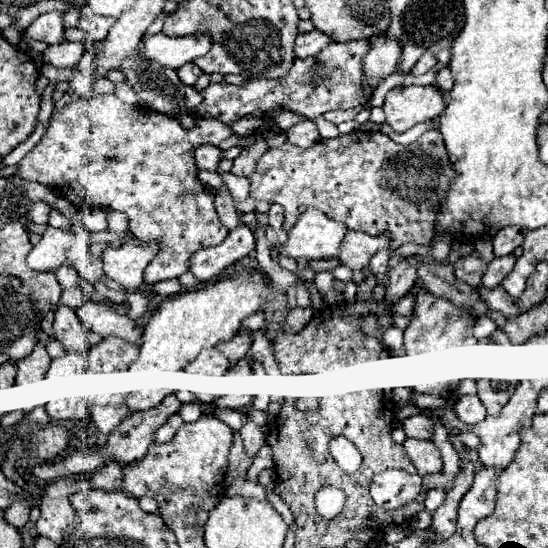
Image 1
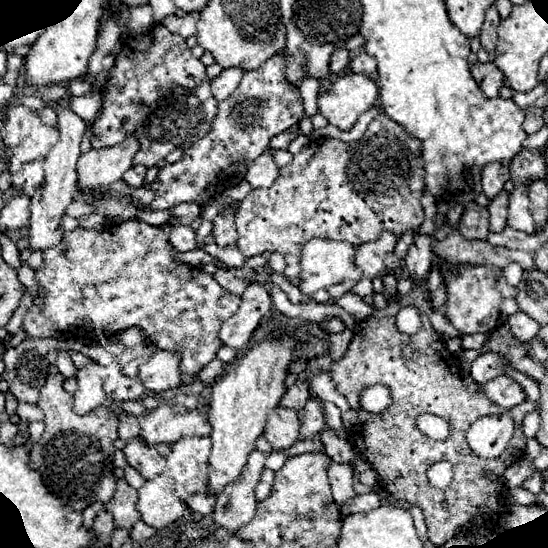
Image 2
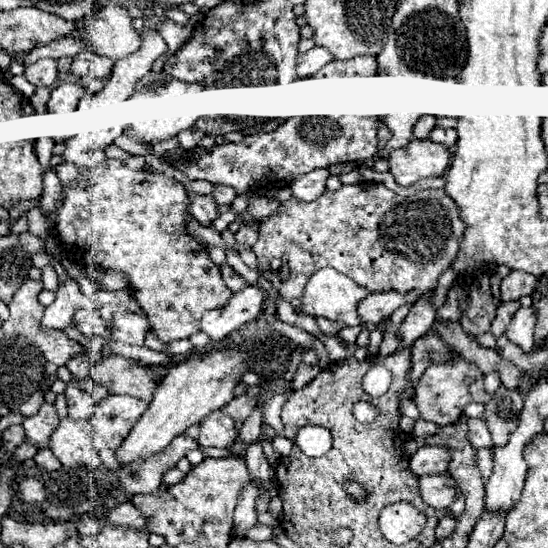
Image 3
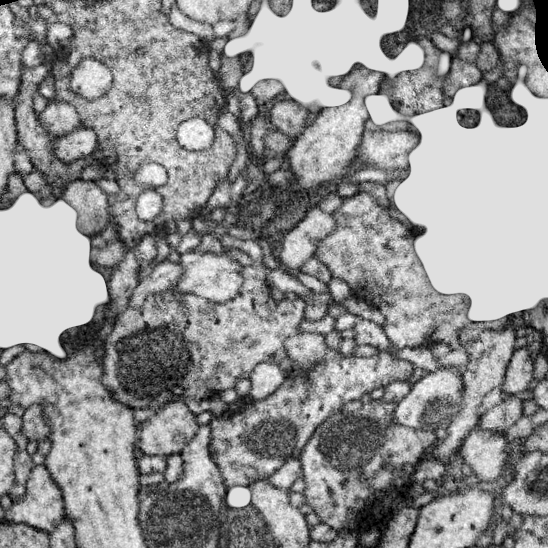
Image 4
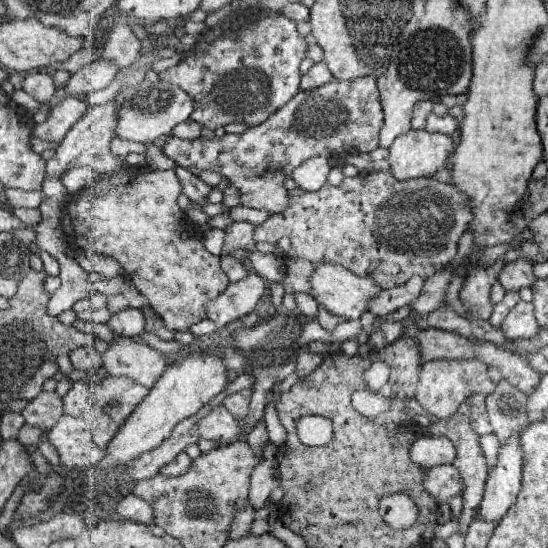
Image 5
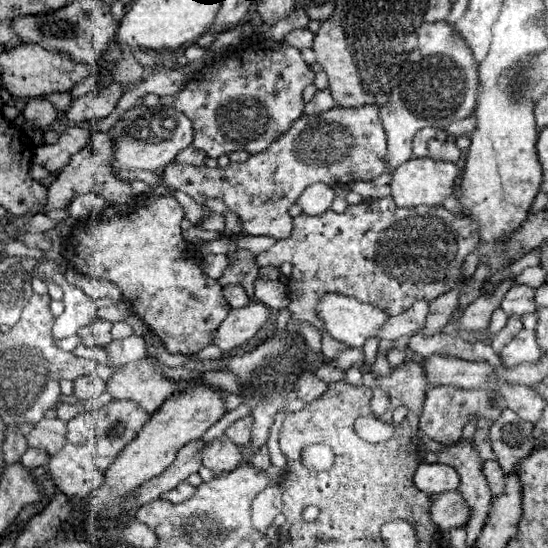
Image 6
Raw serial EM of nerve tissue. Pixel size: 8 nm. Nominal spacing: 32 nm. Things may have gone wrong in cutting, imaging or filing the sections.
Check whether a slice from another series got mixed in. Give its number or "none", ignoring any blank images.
none

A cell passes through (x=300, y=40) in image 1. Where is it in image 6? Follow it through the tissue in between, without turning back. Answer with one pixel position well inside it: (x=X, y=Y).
(x=323, y=101)

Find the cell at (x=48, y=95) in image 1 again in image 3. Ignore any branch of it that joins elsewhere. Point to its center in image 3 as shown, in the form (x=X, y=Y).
(x=51, y=197)

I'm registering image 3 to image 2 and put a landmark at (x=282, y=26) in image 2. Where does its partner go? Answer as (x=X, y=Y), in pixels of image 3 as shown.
(x=385, y=33)

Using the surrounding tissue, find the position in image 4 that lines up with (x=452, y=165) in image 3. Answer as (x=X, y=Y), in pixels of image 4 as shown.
(x=135, y=437)

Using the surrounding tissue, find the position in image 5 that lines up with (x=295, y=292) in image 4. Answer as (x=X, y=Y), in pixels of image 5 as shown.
(x=258, y=251)

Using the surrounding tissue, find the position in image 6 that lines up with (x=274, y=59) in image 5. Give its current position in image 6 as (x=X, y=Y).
(x=277, y=85)

